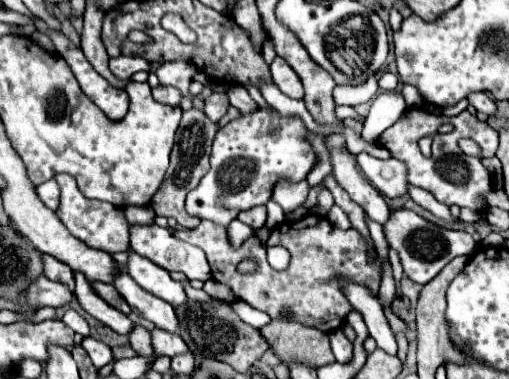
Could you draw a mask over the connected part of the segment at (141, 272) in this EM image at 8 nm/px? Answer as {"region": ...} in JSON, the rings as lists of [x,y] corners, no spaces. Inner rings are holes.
{"region":[[[128,250],[126,270],[144,290],[170,302],[172,306],[180,306],[186,302],[186,292],[184,292],[182,284],[174,282],[164,268],[156,266],[154,262],[136,254],[134,250]]]}

